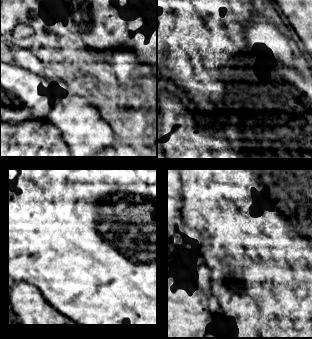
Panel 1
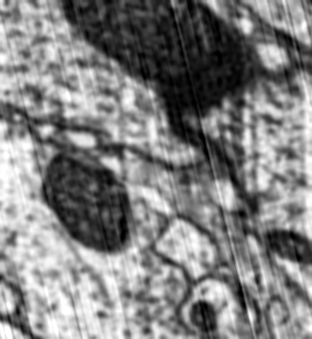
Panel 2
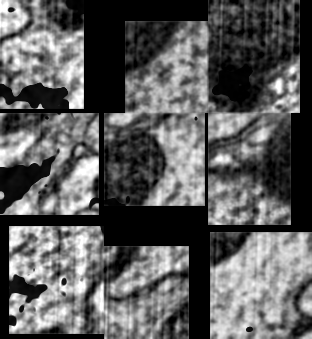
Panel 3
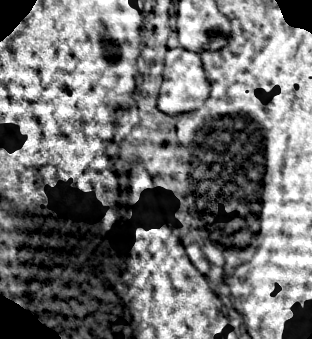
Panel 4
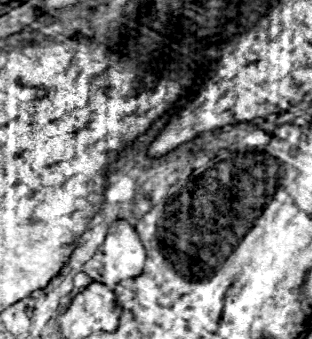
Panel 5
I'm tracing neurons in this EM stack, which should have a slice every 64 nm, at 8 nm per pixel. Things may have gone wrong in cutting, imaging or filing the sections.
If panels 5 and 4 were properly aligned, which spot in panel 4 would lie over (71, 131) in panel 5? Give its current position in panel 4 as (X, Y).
(67, 144)

